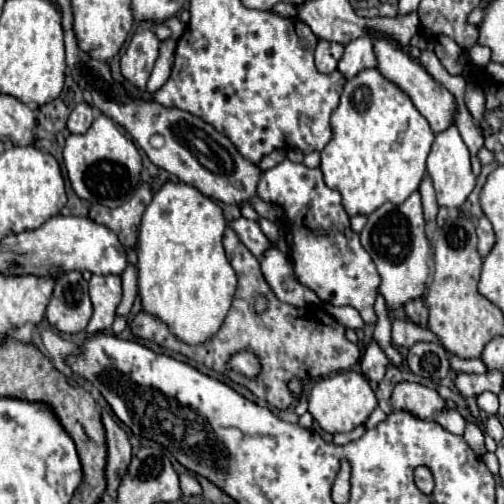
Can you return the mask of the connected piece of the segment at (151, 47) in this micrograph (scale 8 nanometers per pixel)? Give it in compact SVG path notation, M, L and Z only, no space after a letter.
M146 29L130 39L122 55L120 71L136 89L146 89L146 81L150 77L154 61L158 59L158 45L160 41L156 39L156 35Z

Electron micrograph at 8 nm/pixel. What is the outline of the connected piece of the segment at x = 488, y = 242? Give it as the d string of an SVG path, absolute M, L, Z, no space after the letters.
M480 217L476 233L478 233L478 253L480 253L480 257L486 257L490 253L490 249L494 247L492 223L486 217Z

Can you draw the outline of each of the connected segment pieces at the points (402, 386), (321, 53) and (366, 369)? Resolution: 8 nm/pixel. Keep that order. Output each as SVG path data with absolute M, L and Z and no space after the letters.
M398 383L392 391L390 403L394 409L410 411L420 419L432 419L436 411L444 409L444 399L436 393L436 389L420 383Z
M322 39L316 47L316 67L318 67L318 71L320 73L332 73L338 67L342 53L344 53L344 45Z
M374 341L374 343L370 343L366 347L366 353L364 353L360 365L362 365L362 373L364 373L364 377L368 381L380 383L382 377L384 377L384 373L386 373L386 369L388 369L388 365L390 365L390 361L386 359L386 355L382 353L382 349Z

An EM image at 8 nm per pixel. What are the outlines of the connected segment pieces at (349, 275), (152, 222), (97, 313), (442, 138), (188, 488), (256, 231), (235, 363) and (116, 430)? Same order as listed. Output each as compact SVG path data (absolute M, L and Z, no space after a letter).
M284 159L284 163L262 173L256 195L284 209L286 229L294 237L290 257L296 279L304 287L312 289L322 301L332 305L350 305L358 309L366 323L376 323L378 317L374 303L380 275L374 261L364 251L360 235L350 227L350 215L342 207L342 195L324 183L322 171Z
M164 183L146 207L138 233L138 295L142 311L162 319L188 345L200 345L220 331L236 291L236 271L222 247L226 221L218 203L186 183Z
M92 275L90 299L94 305L94 315L86 331L88 333L110 331L116 317L116 307L122 301L122 277L120 275Z
M452 125L450 129L442 131L436 135L432 151L428 155L428 175L434 181L434 189L436 189L436 197L438 197L438 205L440 207L448 207L448 209L456 209L460 211L462 205L466 203L468 195L472 193L474 185L476 185L476 177L472 175L470 169L470 153L456 129L456 125Z
M190 473L180 475L180 487L182 487L184 495L200 495L202 493L202 487L200 487L198 479L194 475L190 475Z
M238 217L238 219L232 219L230 223L228 223L228 227L232 227L234 231L236 231L236 235L238 235L238 239L250 249L250 253L254 255L254 257L262 257L262 253L270 247L270 243L268 243L268 239L264 237L264 233L262 233L262 229L260 229L260 225L256 223L256 221L248 221L248 219L244 219L244 217Z
M240 351L232 355L232 359L228 361L228 369L242 373L250 379L256 379L256 375L260 375L260 357L252 355L250 351Z
M104 413L104 429L106 429L106 443L108 443L108 465L106 465L106 493L113 499L117 497L117 489L120 479L124 477L124 471L128 469L128 463L132 459L132 445L128 441L128 435L118 423Z

